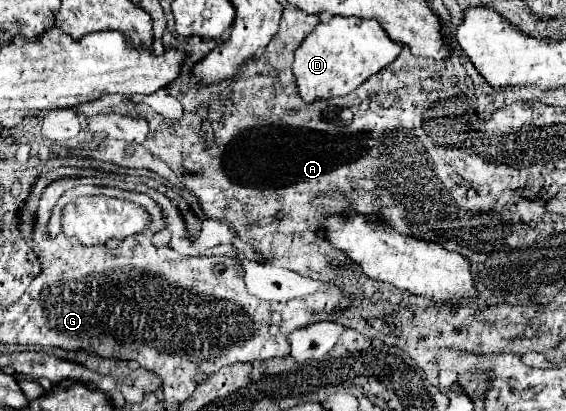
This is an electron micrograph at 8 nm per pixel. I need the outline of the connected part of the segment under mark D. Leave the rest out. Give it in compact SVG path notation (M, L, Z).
M333 16L325 24L317 24L313 32L299 44L293 60L293 74L299 96L311 104L335 96L351 94L369 76L391 64L401 52L381 26L373 26L373 20L357 20Z

